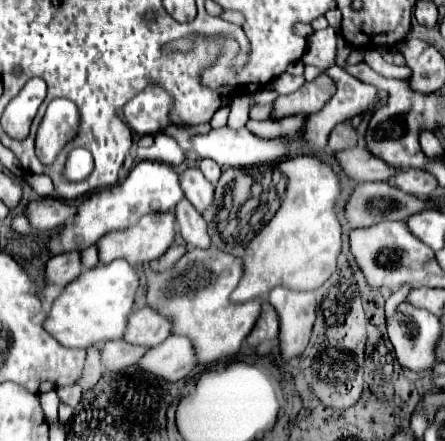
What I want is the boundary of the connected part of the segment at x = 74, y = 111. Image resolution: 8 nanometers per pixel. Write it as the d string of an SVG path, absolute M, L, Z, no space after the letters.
M56 98L46 110L44 130L38 130L36 148L38 158L44 164L52 164L60 150L76 138L80 130L80 115L77 106L70 100Z

